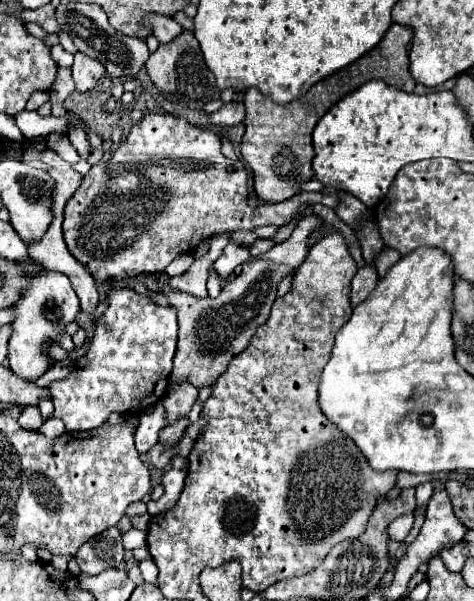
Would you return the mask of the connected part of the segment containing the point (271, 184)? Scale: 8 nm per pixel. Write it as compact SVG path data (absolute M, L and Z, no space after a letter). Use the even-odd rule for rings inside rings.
M393 23L381 43L373 47L369 53L365 53L361 59L355 63L347 65L345 69L329 75L327 79L315 83L305 95L299 99L287 103L287 105L277 105L265 95L259 93L259 89L251 87L245 93L245 135L241 141L241 157L247 161L247 165L253 171L255 179L255 193L263 201L279 203L295 193L301 191L301 185L305 181L311 181L313 177L313 145L311 145L311 133L317 125L317 121L347 93L359 89L367 81L381 79L391 87L403 89L411 93L415 89L415 81L409 73L409 57L407 57L407 47L411 43L411 29ZM255 93L257 99L255 99Z

